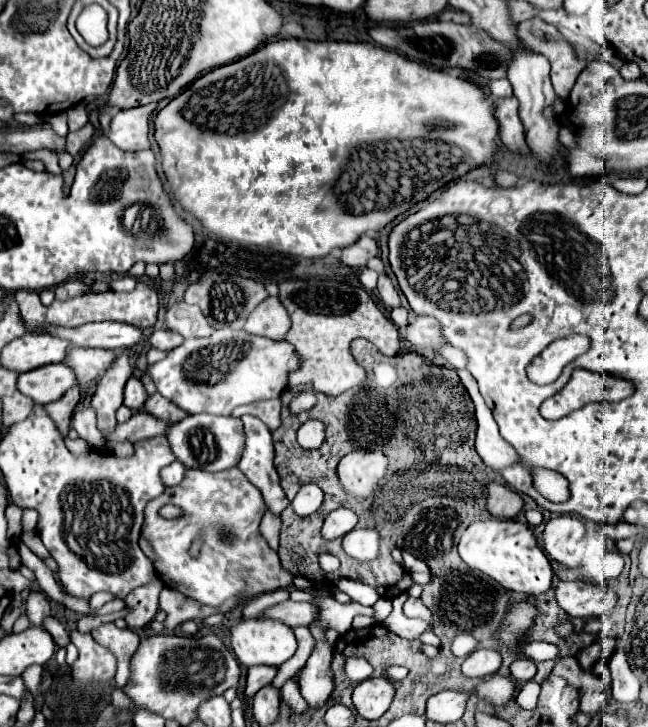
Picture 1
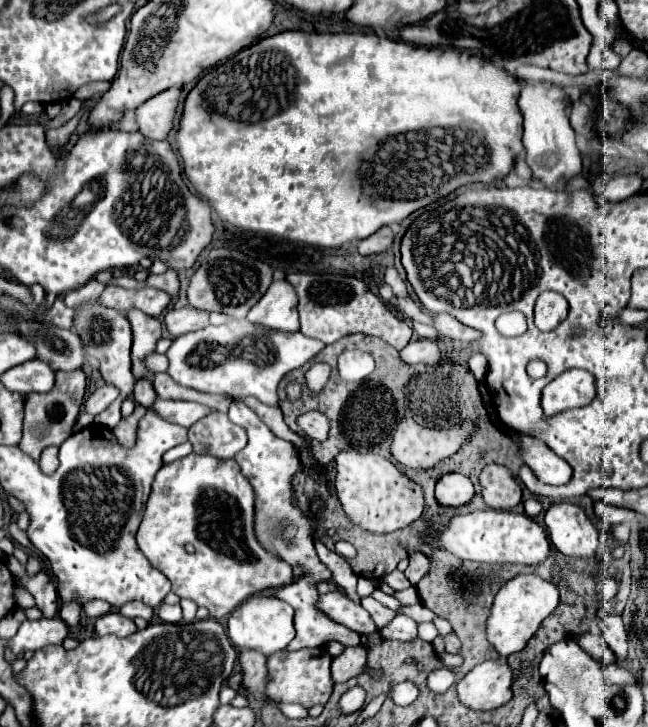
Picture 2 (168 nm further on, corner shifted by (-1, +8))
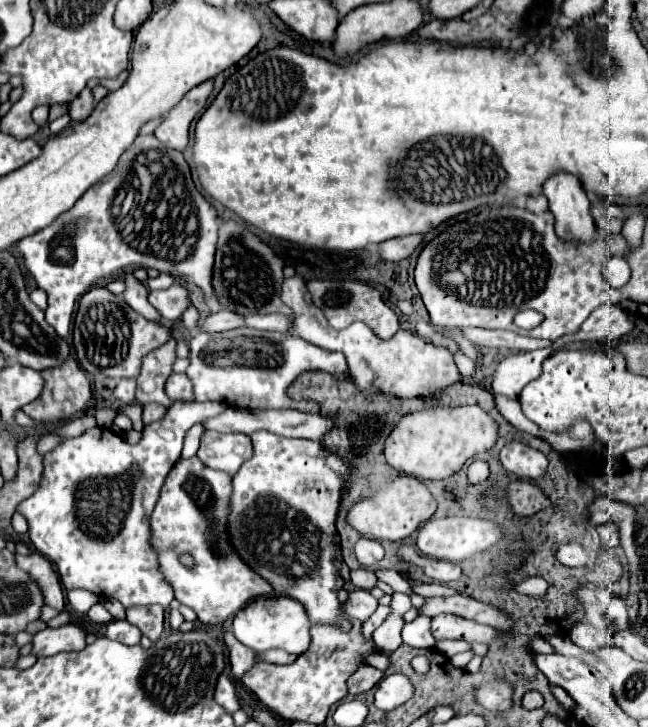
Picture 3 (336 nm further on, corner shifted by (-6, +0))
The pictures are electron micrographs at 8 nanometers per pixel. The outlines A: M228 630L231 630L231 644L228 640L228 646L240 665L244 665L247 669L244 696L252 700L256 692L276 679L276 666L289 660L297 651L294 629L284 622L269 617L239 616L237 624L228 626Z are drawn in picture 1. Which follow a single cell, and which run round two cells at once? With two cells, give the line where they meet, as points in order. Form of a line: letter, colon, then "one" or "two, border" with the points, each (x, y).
A: two, border (275, 667), (272, 665), (256, 664), (246, 668)

